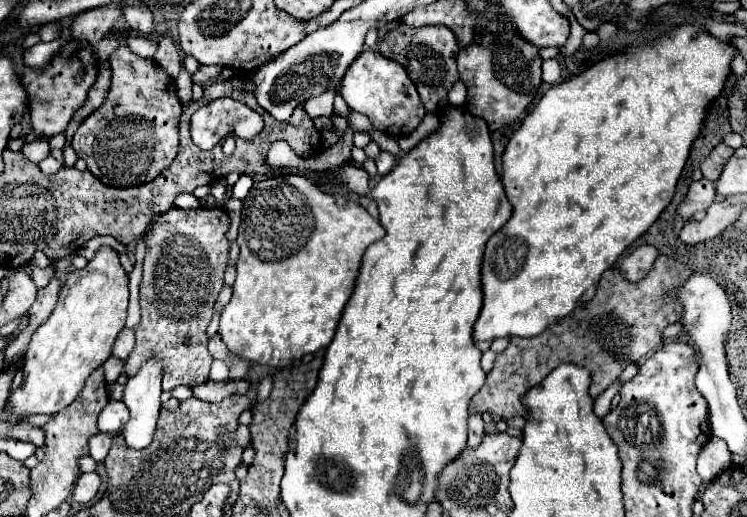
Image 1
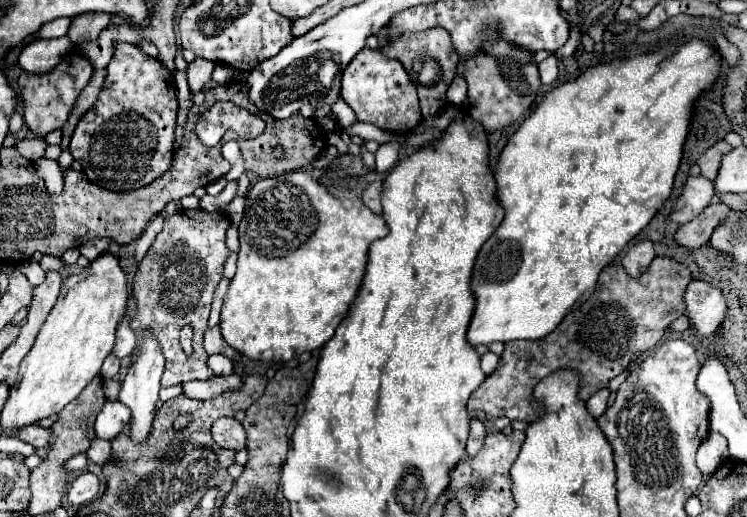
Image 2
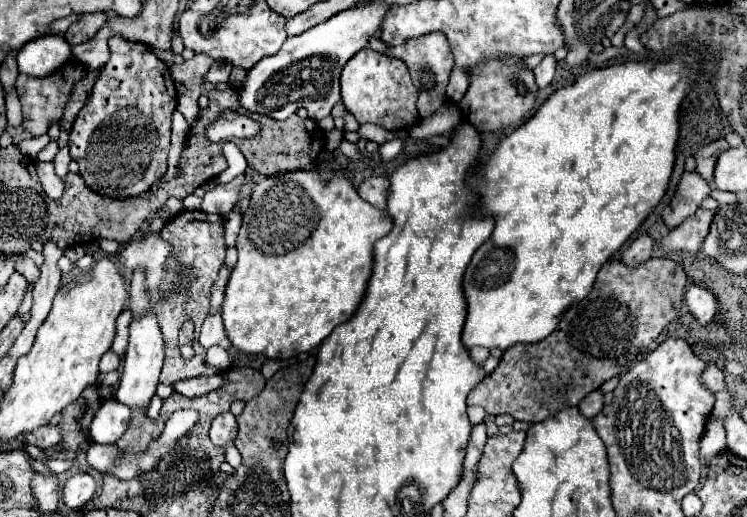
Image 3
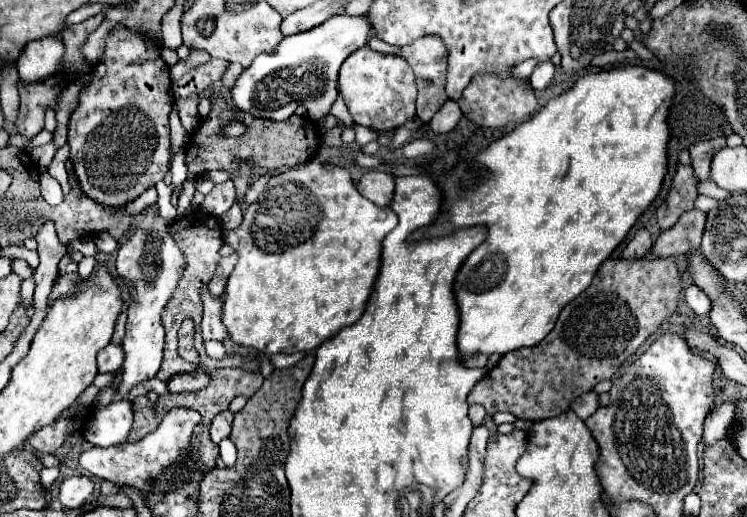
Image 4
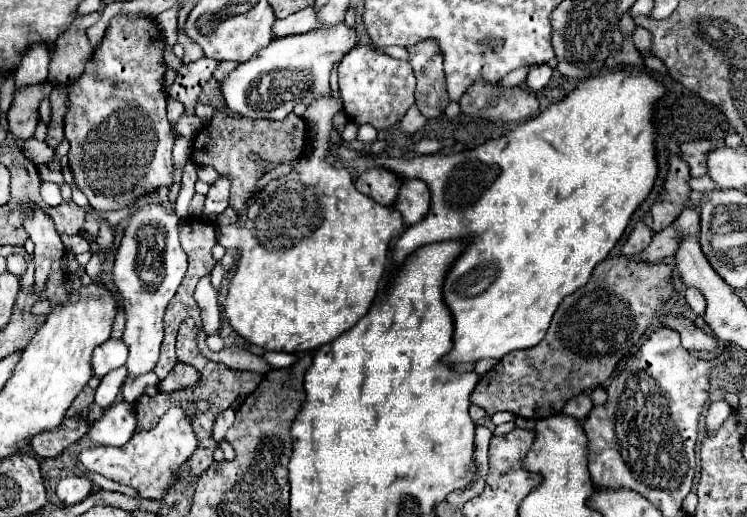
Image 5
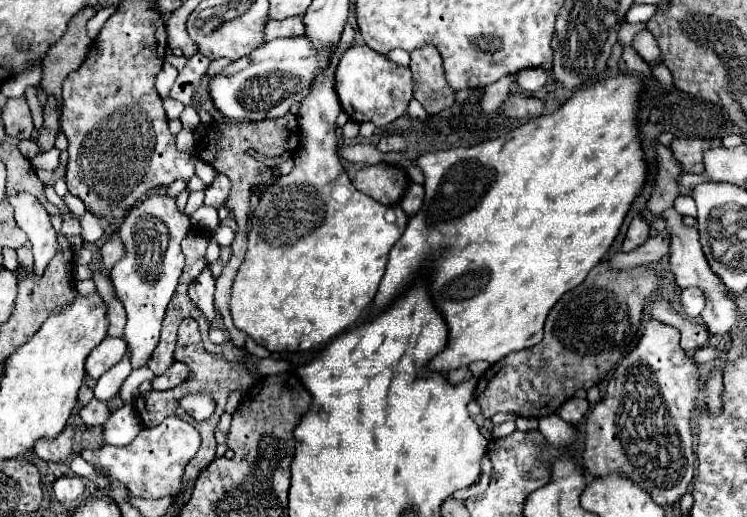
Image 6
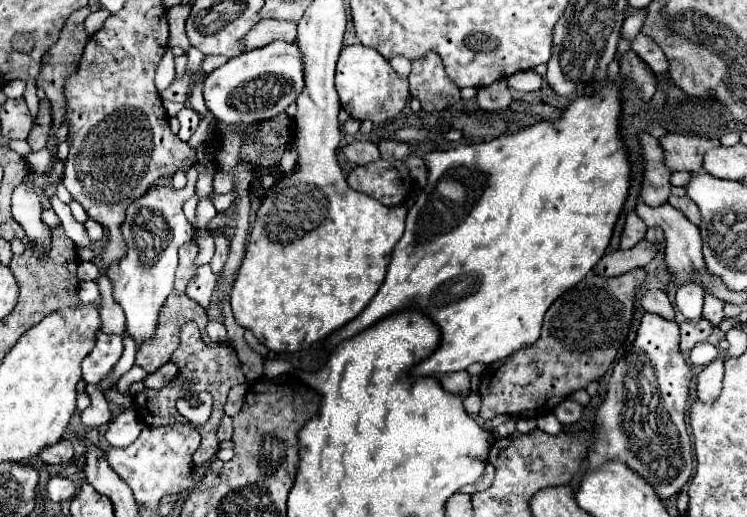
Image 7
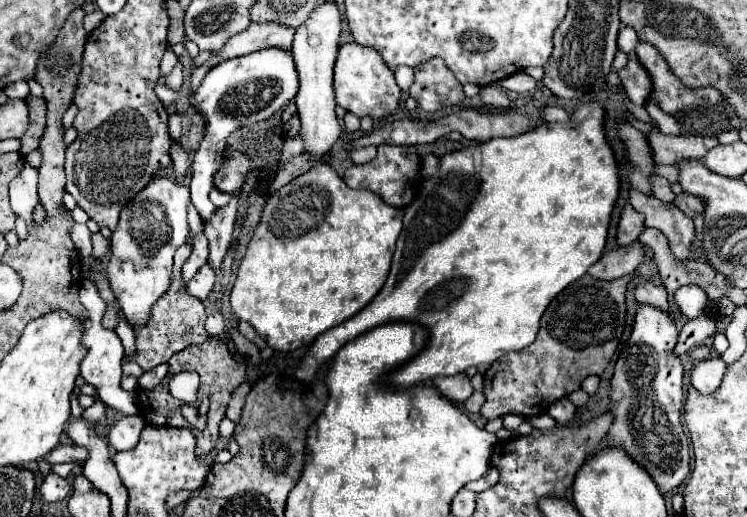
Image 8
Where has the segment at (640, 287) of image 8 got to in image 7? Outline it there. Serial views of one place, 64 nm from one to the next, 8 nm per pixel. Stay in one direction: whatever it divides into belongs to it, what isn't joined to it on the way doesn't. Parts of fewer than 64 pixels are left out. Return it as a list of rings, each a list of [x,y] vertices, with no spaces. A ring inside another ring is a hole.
[[[646,290],[646,292],[642,292],[640,304],[646,312],[654,312],[654,314],[664,316],[666,320],[674,320],[674,310],[672,310],[672,304],[670,304],[664,290]]]

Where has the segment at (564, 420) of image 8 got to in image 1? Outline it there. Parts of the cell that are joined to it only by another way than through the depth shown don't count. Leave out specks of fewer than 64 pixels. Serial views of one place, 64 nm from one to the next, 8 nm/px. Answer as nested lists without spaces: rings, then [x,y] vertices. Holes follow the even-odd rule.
[[[618,382],[610,384],[610,386],[594,400],[594,414],[596,414],[598,418],[604,418],[604,416],[608,414],[608,410],[610,410],[610,400],[614,398],[614,394],[620,392],[622,385],[622,383]]]

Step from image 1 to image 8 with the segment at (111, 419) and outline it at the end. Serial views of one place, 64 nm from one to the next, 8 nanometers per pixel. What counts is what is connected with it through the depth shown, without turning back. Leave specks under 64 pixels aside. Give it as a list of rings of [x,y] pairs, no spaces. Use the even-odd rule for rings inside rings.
[[[124,416],[120,418],[108,434],[108,442],[116,452],[126,452],[136,448],[138,440],[140,440],[140,432],[146,426],[142,416]]]

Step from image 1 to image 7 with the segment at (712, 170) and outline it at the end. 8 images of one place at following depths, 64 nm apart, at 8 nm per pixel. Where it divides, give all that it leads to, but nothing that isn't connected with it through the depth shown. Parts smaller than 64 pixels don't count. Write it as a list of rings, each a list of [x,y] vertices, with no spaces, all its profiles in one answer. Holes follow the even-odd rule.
[[[666,134],[658,142],[664,150],[664,164],[670,170],[686,172],[698,172],[702,168],[704,152],[720,144],[716,138],[698,138],[682,134]]]

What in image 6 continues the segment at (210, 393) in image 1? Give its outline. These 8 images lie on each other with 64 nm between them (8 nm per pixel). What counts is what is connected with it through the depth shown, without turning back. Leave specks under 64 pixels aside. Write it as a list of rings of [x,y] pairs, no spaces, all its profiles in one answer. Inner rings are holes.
[[[174,362],[172,368],[168,368],[168,372],[154,376],[154,380],[150,382],[154,390],[170,390],[174,386],[178,386],[180,382],[184,382],[188,378],[188,368],[182,362]]]

